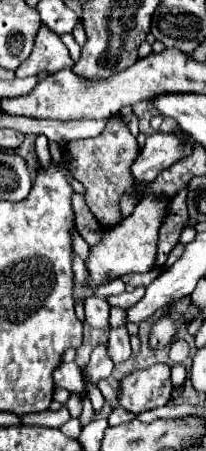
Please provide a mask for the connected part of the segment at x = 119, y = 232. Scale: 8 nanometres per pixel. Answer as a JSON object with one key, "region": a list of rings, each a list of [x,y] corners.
{"region":[[[143,197],[137,203],[131,217],[115,225],[113,231],[105,231],[101,241],[91,247],[89,257],[85,261],[87,285],[91,289],[99,289],[109,279],[117,279],[129,273],[147,273],[153,267],[157,255],[157,235],[165,213],[167,213],[167,205],[163,201],[155,201],[153,197]]]}

